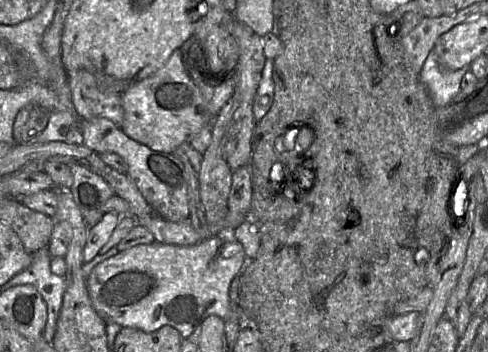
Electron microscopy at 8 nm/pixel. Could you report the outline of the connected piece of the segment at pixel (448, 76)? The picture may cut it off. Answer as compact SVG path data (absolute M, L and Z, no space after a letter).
M433 49L431 50L419 77L436 108L450 103L461 91L461 80L470 68L469 65L459 70L445 69L438 63Z

